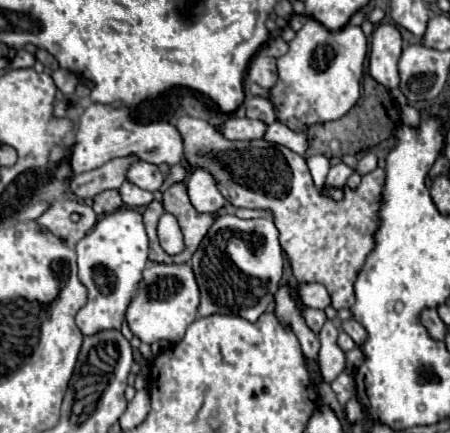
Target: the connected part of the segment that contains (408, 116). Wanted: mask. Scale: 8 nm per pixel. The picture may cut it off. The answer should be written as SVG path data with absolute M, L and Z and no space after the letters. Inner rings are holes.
M403 106L401 108L401 120L403 120L403 124L407 124L411 128L419 128L419 124L421 124L421 116L413 106Z

